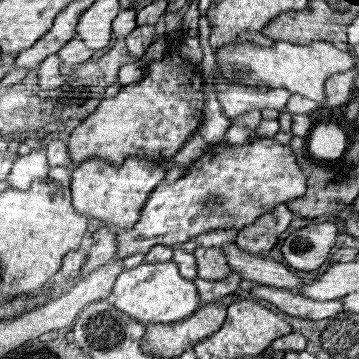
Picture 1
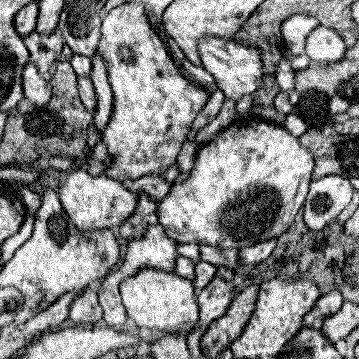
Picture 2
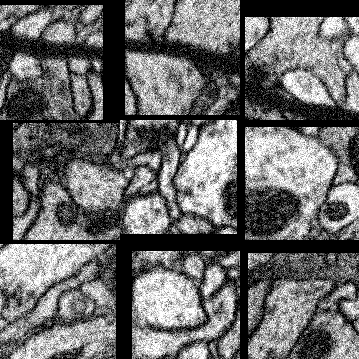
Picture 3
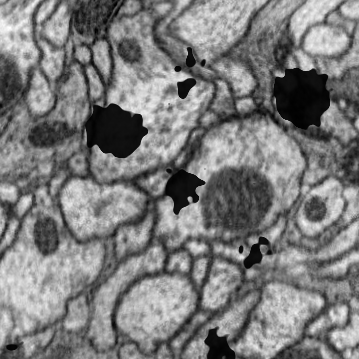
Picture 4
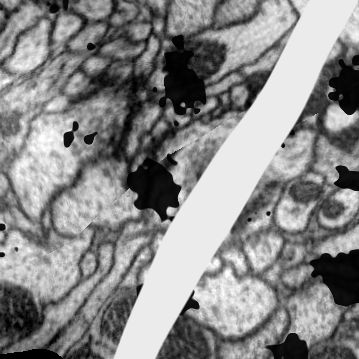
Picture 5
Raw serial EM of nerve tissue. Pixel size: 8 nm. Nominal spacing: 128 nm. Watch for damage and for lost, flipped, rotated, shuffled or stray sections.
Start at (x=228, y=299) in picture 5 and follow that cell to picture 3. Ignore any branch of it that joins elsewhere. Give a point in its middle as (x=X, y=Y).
(x=167, y=299)

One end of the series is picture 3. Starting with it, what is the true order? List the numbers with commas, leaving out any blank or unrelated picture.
3, 2, 4, 1, 5

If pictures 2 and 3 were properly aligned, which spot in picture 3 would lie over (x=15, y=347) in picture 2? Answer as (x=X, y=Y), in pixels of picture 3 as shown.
(x=7, y=342)

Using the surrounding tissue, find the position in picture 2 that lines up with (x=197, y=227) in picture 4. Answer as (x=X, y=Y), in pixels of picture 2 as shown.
(x=197, y=237)

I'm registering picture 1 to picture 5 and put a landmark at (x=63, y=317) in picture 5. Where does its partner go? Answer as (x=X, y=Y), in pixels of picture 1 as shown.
(x=33, y=303)

